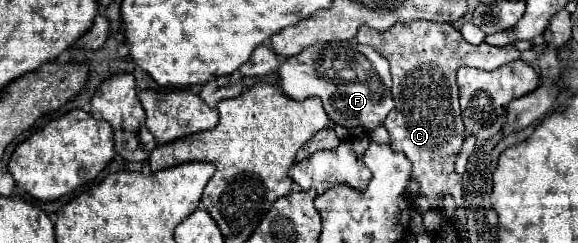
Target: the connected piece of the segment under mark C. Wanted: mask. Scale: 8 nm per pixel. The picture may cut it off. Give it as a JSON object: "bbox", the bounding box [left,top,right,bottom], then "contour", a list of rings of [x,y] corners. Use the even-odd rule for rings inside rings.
{"bbox":[356,20,520,208],"contour":[[[428,20],[396,24],[386,32],[376,32],[362,26],[356,40],[372,46],[390,62],[396,106],[386,116],[384,126],[390,134],[390,146],[400,148],[412,162],[412,178],[420,186],[418,194],[424,196],[432,208],[436,208],[446,194],[454,198],[457,207],[462,206],[463,179],[454,172],[454,162],[464,144],[466,130],[460,116],[456,72],[463,66],[494,70],[518,60],[520,52],[512,44],[502,48],[490,44],[468,44],[452,24]]]}

